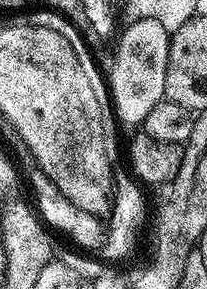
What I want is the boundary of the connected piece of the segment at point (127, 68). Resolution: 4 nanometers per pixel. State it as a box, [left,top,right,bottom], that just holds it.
[107,19,170,128]

